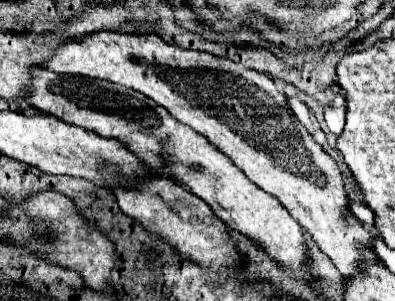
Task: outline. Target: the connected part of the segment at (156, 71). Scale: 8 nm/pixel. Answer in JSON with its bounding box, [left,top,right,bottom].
[41,30,379,276]

